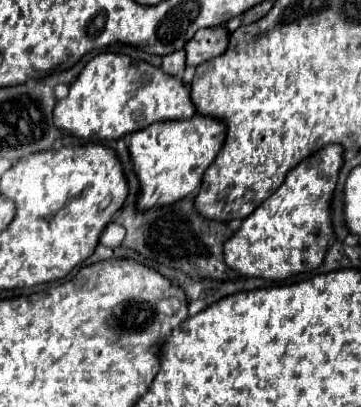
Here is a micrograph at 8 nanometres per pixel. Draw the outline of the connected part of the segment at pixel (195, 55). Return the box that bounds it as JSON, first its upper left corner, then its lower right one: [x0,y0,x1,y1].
[185,27,227,67]

